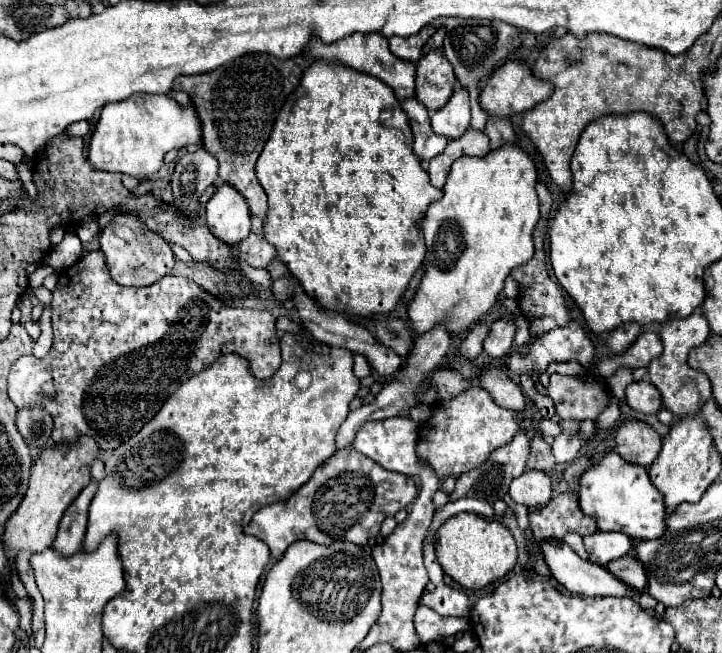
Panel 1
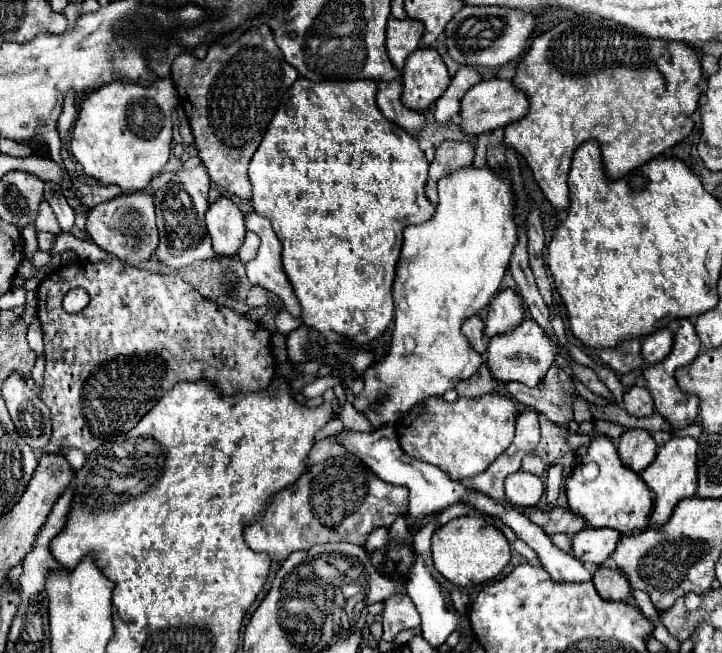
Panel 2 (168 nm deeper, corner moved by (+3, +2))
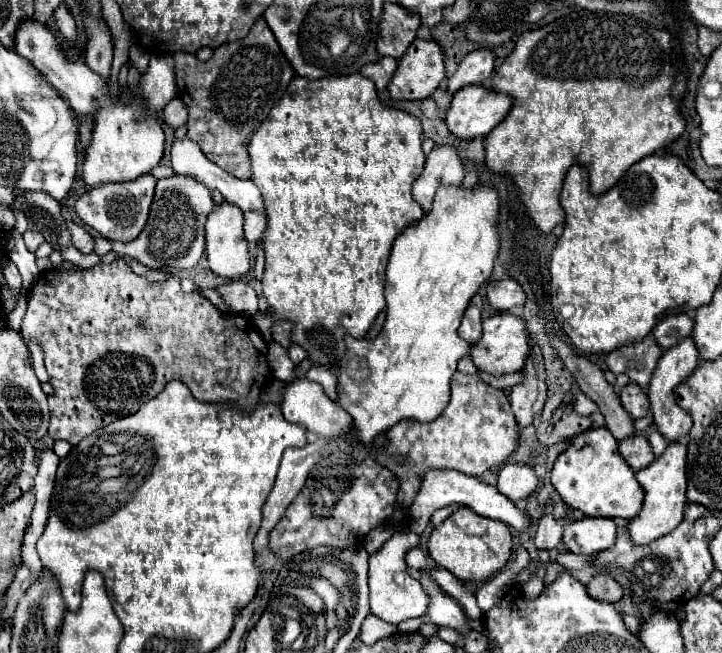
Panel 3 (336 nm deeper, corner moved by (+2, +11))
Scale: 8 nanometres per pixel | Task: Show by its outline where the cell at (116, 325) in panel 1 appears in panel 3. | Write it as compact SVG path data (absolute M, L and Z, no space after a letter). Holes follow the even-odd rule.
M115 258L111 264L97 264L97 266L87 268L87 270L57 270L57 268L53 268L53 270L43 272L39 276L37 284L31 288L31 292L27 296L27 314L25 314L23 324L21 324L21 334L29 336L29 338L35 336L35 340L43 346L43 352L45 352L45 368L47 368L47 374L49 374L49 384L53 386L53 394L47 396L49 398L49 410L51 410L49 436L53 440L67 440L73 446L77 446L85 436L93 434L97 428L109 426L115 420L137 412L139 406L143 406L153 396L157 396L169 380L185 382L197 400L203 400L203 402L235 402L239 406L253 408L257 404L261 386L265 384L265 380L269 376L267 344L261 338L261 334L257 334L253 328L249 328L247 320L243 322L243 318L239 318L239 326L235 326L235 322L229 316L221 314L205 296L201 296L197 292L185 294L181 290L181 282L179 282L177 274L169 274L169 278L163 280L163 282L151 282L145 276L135 274L131 270L131 266L125 262L125 258Z

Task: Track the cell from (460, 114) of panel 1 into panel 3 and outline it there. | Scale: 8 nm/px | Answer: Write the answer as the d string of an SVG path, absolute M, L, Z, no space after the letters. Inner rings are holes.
M481 48L481 50L469 52L461 60L457 72L447 78L447 92L455 94L463 86L485 84L487 78L491 76L491 72L493 72L493 66L495 66L495 58L493 58L491 50Z

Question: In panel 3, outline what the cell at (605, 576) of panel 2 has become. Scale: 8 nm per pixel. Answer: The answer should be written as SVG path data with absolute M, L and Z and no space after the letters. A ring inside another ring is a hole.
M595 574L587 584L587 590L589 590L589 596L605 602L617 602L623 596L621 584L611 574Z

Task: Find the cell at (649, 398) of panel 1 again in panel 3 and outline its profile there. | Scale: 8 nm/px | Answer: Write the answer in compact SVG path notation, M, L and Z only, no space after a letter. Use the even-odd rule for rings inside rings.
M629 382L625 388L621 388L619 392L619 398L621 398L621 404L623 408L633 416L633 418L643 418L649 414L649 398L647 394L643 392L643 388L639 384L633 384Z

